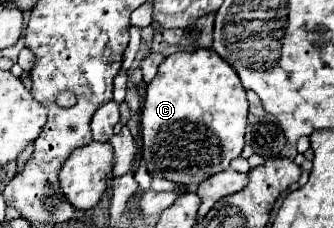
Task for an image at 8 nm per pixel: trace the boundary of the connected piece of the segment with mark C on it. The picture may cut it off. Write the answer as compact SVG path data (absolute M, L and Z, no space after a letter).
M195 50L167 56L147 86L141 114L143 160L149 174L187 186L227 170L245 146L247 112L247 94L237 72L217 52Z

